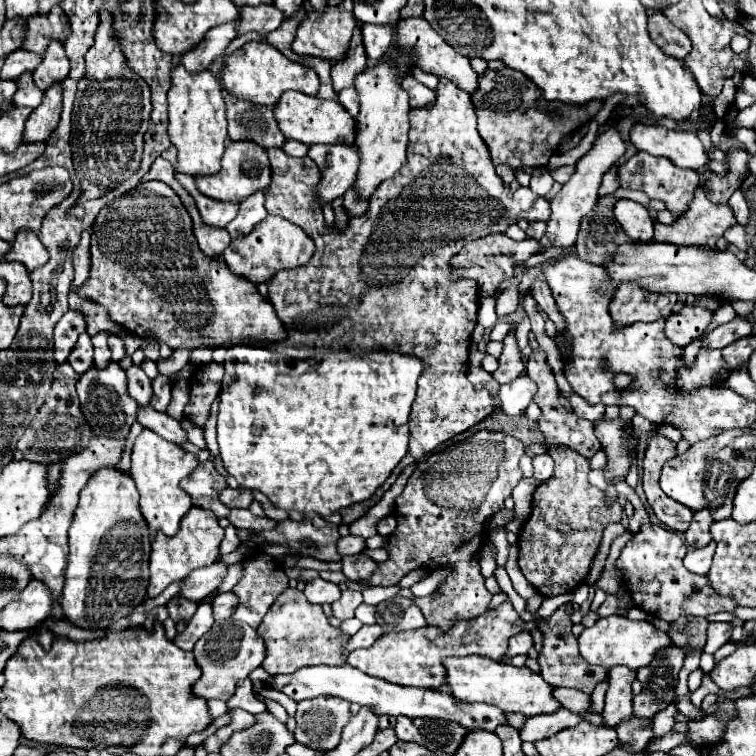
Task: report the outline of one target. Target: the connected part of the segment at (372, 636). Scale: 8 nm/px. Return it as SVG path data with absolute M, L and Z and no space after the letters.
M362 626L352 638L350 638L350 642L348 642L348 648L346 648L343 652L343 660L346 662L348 655L353 650L358 648L370 648L378 638L382 636L382 630L380 630L380 626Z

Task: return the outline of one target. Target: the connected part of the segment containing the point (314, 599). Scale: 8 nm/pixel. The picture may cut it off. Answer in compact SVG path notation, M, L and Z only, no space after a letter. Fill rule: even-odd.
M318 576L306 584L304 594L312 604L332 604L340 598L340 588L338 588L338 584L328 582Z

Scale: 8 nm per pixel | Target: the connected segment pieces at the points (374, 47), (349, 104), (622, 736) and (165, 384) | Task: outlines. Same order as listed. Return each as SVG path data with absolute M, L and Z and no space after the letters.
M364 24L362 26L364 48L372 64L376 64L390 48L392 42L392 26L378 26L378 24Z
M344 88L338 96L340 96L342 106L344 106L352 116L356 116L356 114L358 114L358 108L360 108L358 98L356 98L356 90L354 90L354 88Z
M630 718L628 722L622 722L616 732L618 732L618 746L622 746L628 752L642 752L644 746L648 744L652 736L652 728L642 728L644 724L650 724L652 720L640 720L640 718Z
M158 376L152 382L152 388L154 388L154 396L150 400L150 406L158 412L166 412L166 408L170 404L170 378Z

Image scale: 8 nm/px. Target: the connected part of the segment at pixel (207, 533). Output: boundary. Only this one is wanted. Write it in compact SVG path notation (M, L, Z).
M192 506L190 512L184 516L182 526L176 536L156 534L152 540L152 554L150 554L150 584L148 596L156 598L166 586L172 582L182 580L192 570L210 566L220 558L220 542L224 538L224 530L218 526L216 516L210 510L202 510Z

